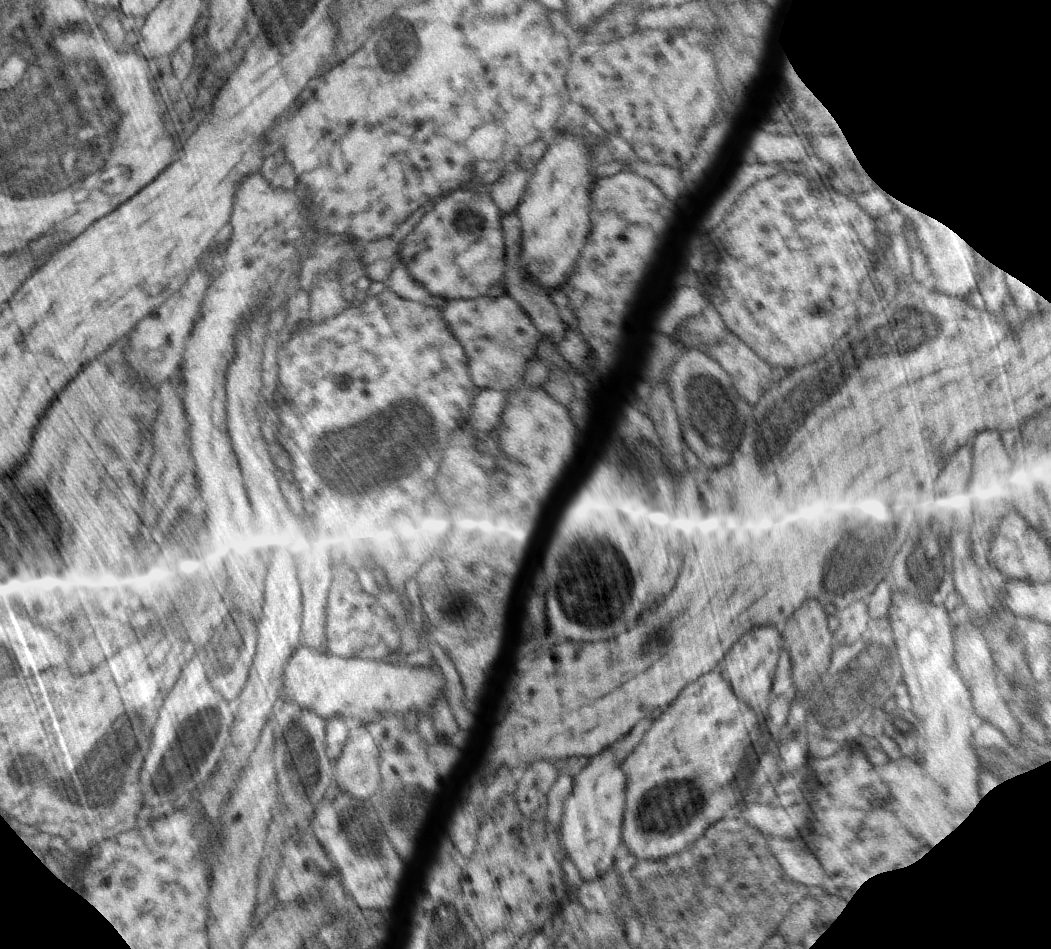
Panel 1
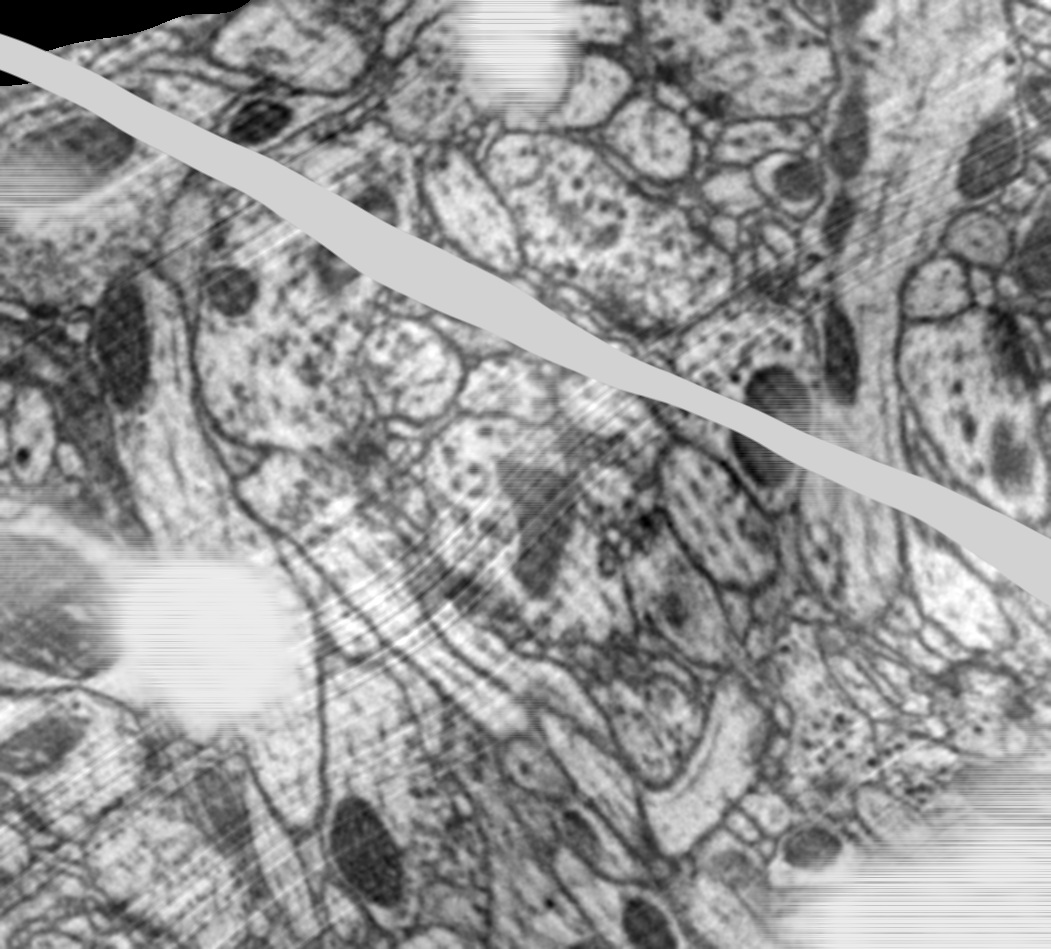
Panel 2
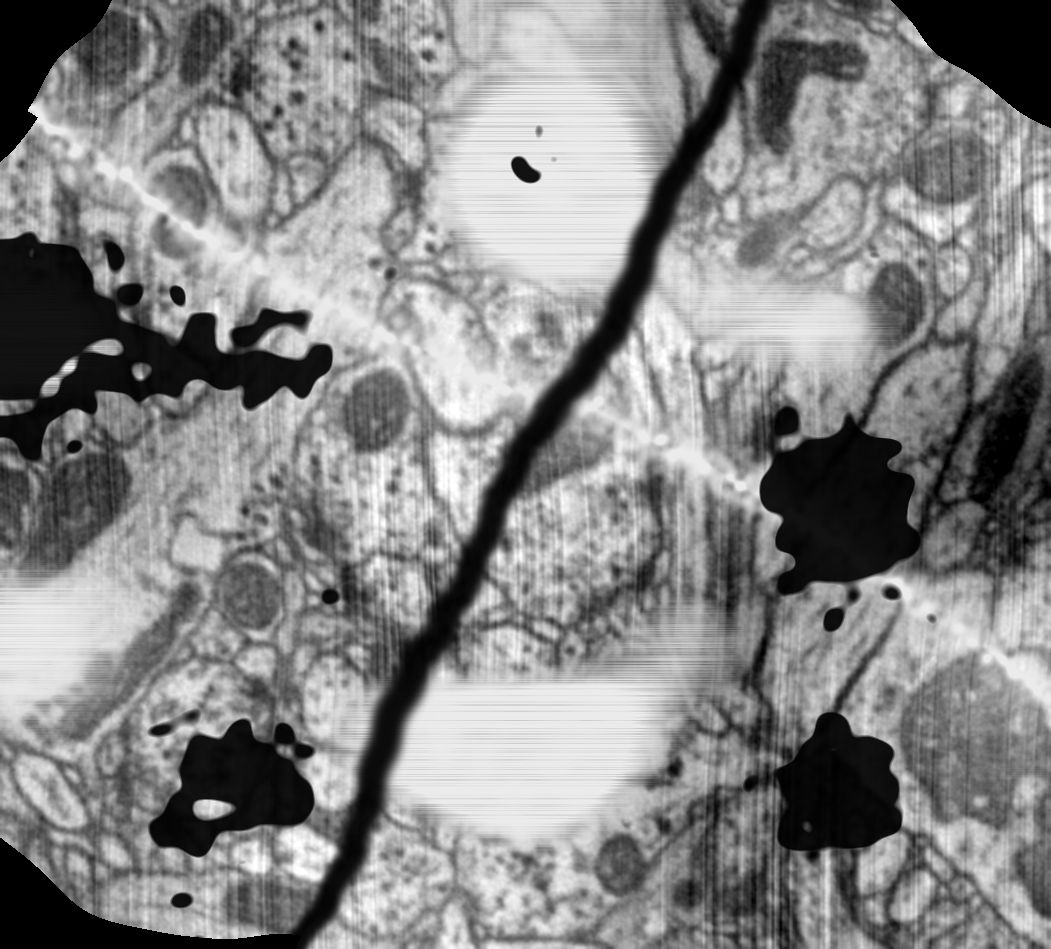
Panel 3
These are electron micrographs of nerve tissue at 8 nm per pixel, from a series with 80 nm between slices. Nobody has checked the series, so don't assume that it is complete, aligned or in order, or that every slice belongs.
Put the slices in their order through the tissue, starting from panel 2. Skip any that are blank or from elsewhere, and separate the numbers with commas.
2, 1, 3

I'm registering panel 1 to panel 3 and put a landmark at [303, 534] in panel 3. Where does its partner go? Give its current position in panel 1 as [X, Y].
[655, 472]

